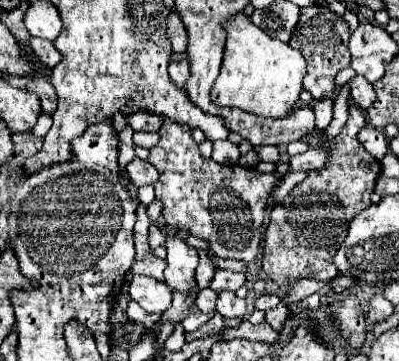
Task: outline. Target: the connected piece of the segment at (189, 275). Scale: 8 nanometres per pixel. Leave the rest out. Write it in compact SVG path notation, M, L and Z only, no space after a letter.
M167 238L165 240L167 250L167 268L165 268L165 282L171 290L189 292L189 288L195 288L195 268L199 264L199 254L195 248L187 246L181 238Z

